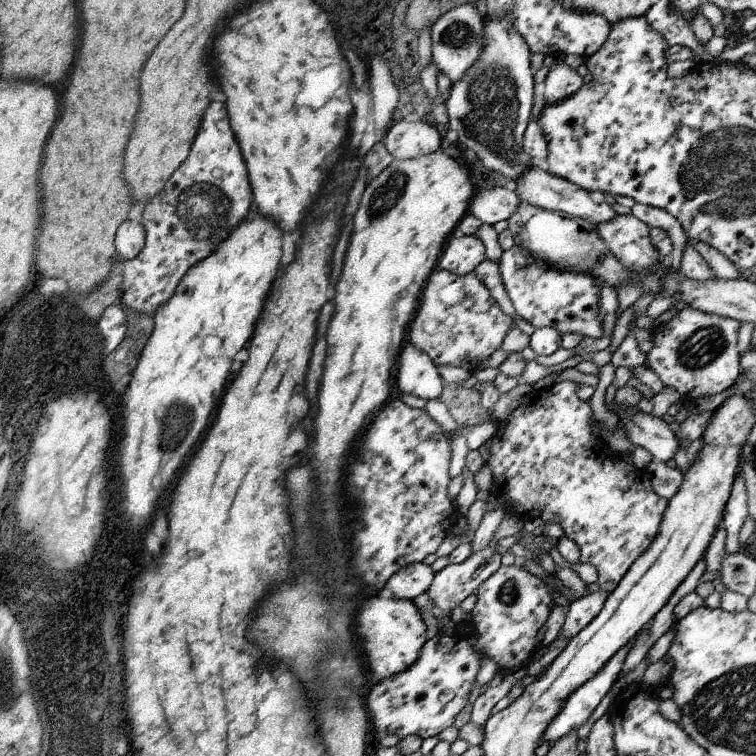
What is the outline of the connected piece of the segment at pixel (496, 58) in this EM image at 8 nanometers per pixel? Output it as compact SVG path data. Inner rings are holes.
M509 18L483 22L483 48L477 62L469 66L459 82L451 84L445 96L445 108L449 128L457 132L457 146L463 150L471 148L485 168L513 182L535 166L521 148L525 128L533 116L531 96L535 82L529 72L529 58L533 54Z

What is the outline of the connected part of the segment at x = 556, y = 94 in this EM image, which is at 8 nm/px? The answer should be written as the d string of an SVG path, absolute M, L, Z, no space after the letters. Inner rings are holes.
M563 62L553 64L549 68L549 74L547 74L545 82L543 82L545 106L571 98L571 94L575 94L581 86L583 86L583 78L573 68L569 68Z

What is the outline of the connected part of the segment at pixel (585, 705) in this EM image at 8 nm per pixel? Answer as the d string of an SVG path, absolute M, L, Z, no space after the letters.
M635 638L627 646L623 646L605 664L605 668L595 678L591 678L587 684L583 684L579 690L575 690L575 694L569 696L563 710L551 720L549 728L545 730L545 736L541 738L541 744L543 742L557 742L561 736L565 736L573 728L579 728L591 716L591 712L601 702L601 698L613 688L613 682L615 682L617 674L621 672L623 660L625 660L629 648L633 646L633 642L635 642Z

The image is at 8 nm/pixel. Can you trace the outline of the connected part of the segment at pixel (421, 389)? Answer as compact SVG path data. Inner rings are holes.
M411 344L403 348L401 368L397 370L395 384L403 394L407 392L425 400L435 400L443 392L443 380L435 362L427 352Z

